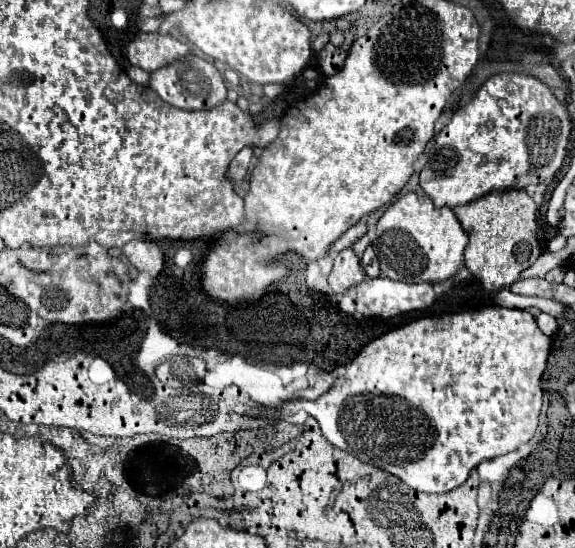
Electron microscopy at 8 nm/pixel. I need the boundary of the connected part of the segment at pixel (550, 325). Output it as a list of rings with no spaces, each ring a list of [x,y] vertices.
[[[541,312],[536,317],[538,328],[547,336],[553,337],[557,334],[557,331],[553,332],[553,329],[558,329],[557,320],[547,313]]]

